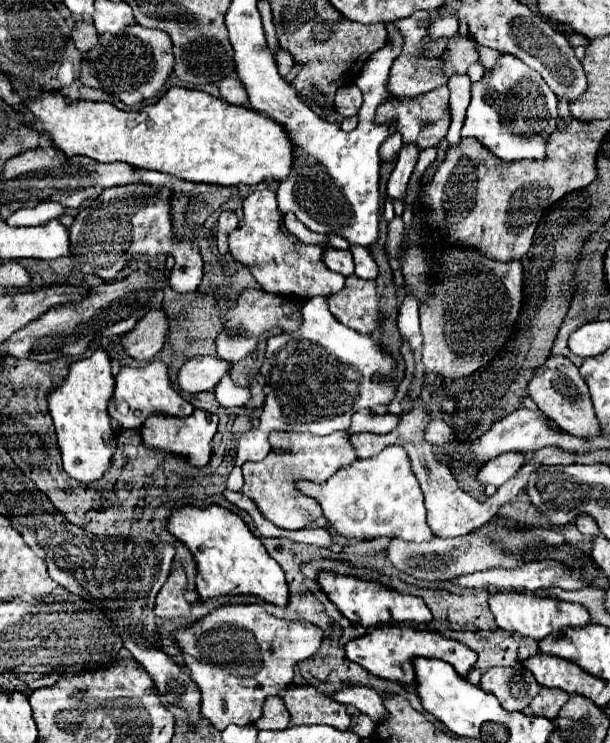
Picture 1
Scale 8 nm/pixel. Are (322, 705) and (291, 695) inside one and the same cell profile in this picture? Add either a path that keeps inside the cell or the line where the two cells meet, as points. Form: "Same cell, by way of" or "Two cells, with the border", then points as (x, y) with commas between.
Same cell, by way of (308, 694)

